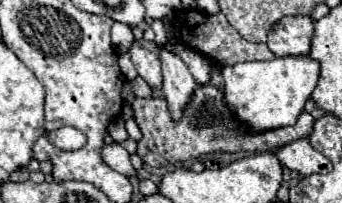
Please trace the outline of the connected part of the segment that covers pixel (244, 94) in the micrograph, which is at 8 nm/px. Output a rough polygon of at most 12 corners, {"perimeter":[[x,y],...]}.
{"perimeter":[[320,63],[224,67],[224,101],[250,133],[294,125]]}

